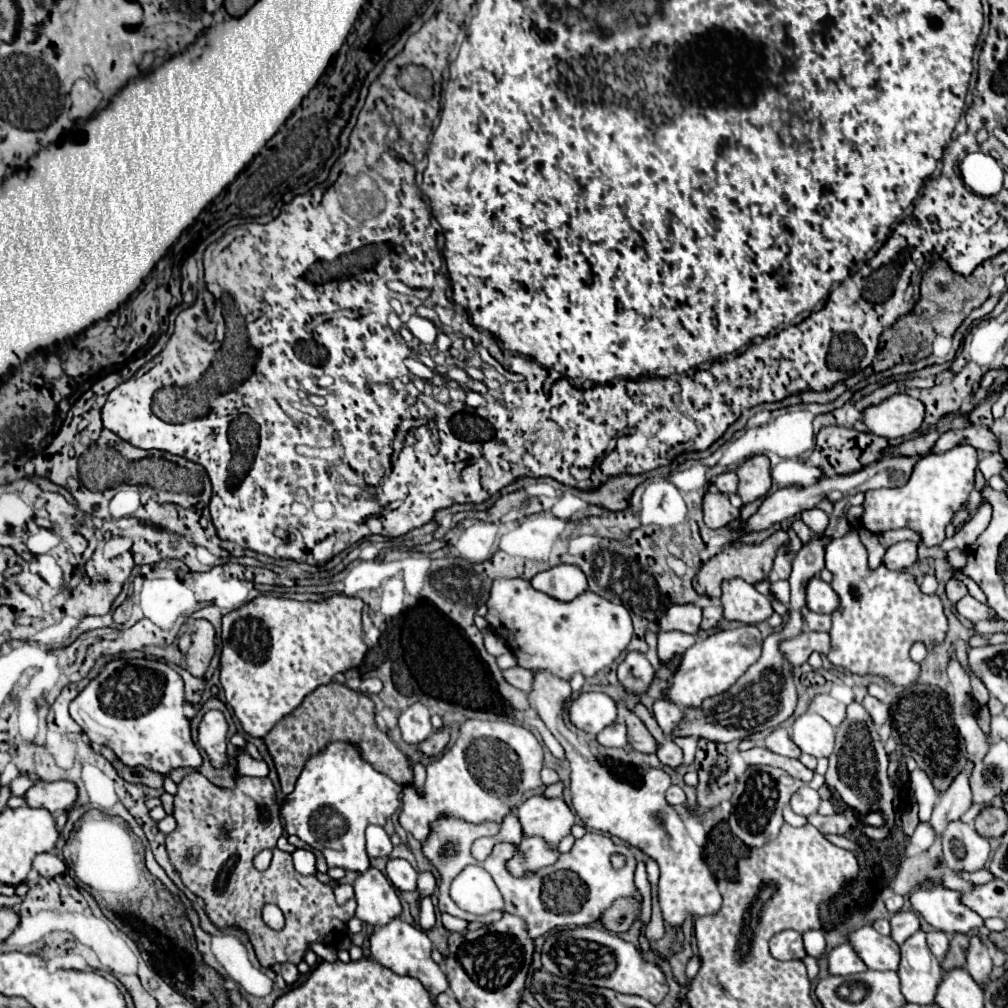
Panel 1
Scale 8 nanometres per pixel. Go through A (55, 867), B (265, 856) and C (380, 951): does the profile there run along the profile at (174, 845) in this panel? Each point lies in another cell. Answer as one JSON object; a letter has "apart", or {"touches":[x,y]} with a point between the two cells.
{"A":"apart","B":{"touches":[267,866]},"C":"apart"}

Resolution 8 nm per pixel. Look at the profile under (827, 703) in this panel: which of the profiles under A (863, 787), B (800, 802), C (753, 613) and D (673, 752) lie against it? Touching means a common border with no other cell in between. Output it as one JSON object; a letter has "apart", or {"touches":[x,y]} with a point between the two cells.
{"A":{"touches":[842,719]},"B":"apart","C":"apart","D":"apart"}

